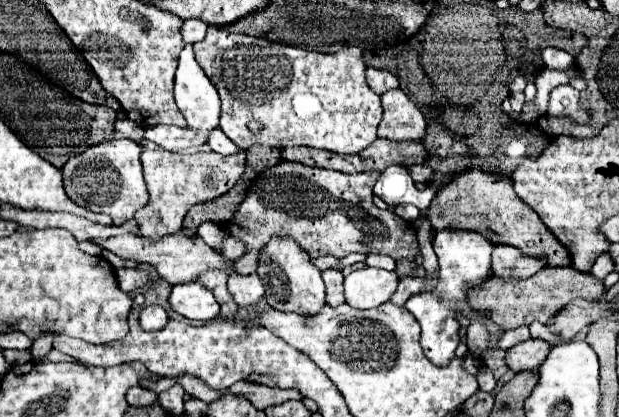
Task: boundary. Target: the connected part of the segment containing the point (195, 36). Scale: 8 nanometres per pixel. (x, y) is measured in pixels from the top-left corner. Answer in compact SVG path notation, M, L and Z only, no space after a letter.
M186 19L182 37L186 43L198 43L206 37L206 29L208 29L208 25L202 19Z

